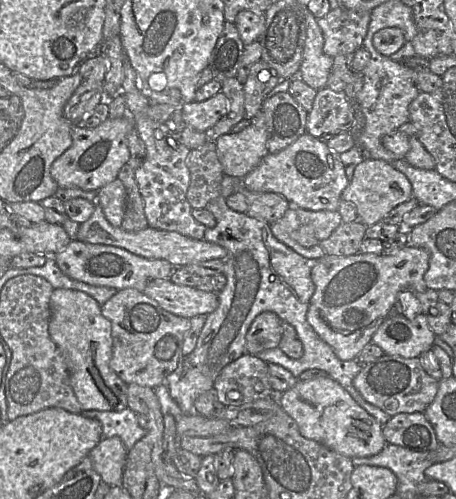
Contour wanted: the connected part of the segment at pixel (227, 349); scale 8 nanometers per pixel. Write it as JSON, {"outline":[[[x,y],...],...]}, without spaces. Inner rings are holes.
{"outline":[[[221,193],[207,204],[206,209],[214,215],[216,225],[213,231],[205,230],[203,239],[226,249],[227,255],[221,260],[225,262],[223,274],[227,278],[227,283],[224,289],[218,293],[217,309],[207,315],[195,349],[189,355],[182,356],[178,367],[165,382],[171,397],[176,401],[183,414],[194,413],[195,400],[202,393],[214,388],[214,383],[222,369],[247,353],[246,334],[253,320],[260,313],[271,311],[281,321],[294,327],[297,338],[303,345],[303,356],[300,359],[292,359],[278,347],[255,356],[266,364],[273,363],[282,366],[297,379],[308,369],[325,371],[380,425],[384,426],[391,417],[365,401],[353,385],[353,380],[362,369],[362,364],[357,360],[340,360],[307,321],[309,302],[315,291],[311,270],[317,260],[305,258],[277,240],[272,234],[270,224],[250,217],[246,213],[230,209],[227,206],[226,198]],[[221,233],[226,233],[232,239],[222,240]]]}

